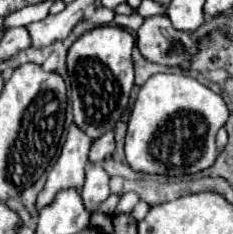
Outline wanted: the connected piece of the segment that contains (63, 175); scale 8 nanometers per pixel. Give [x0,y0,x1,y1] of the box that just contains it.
[37,125,91,211]

